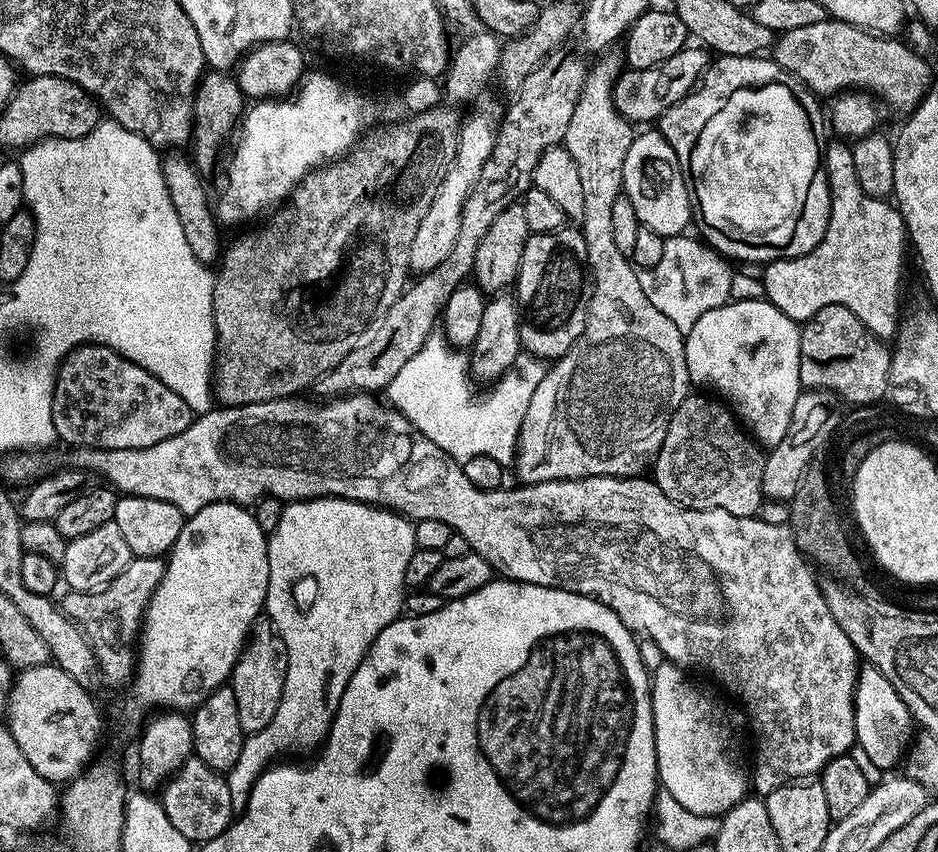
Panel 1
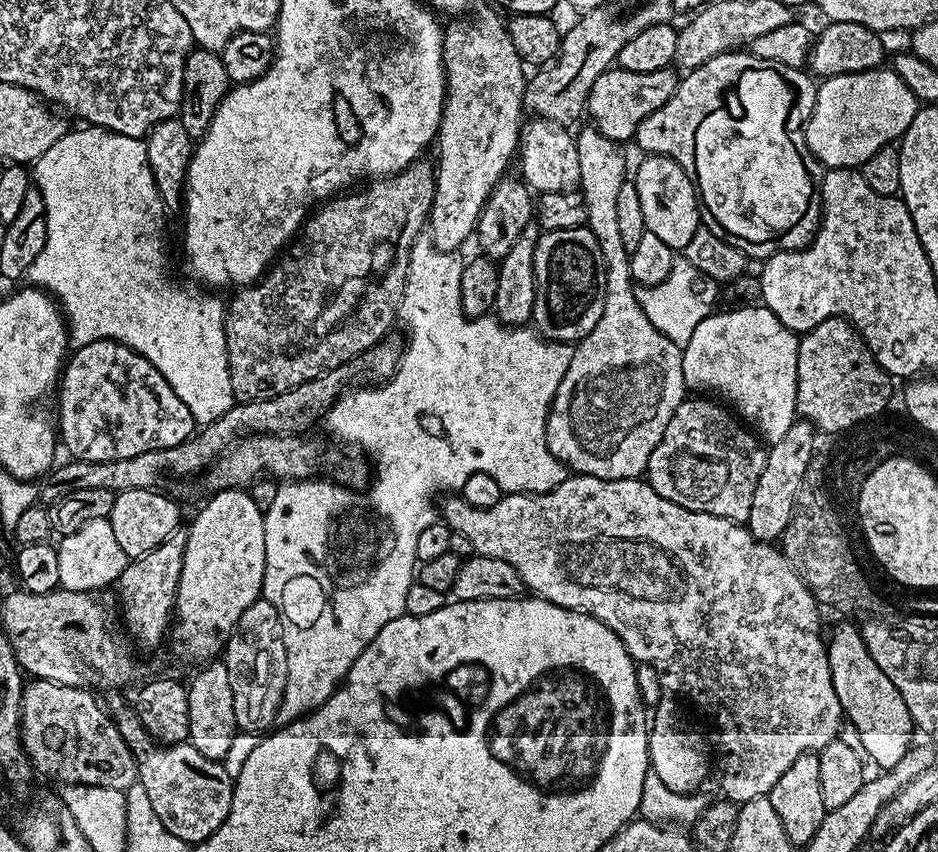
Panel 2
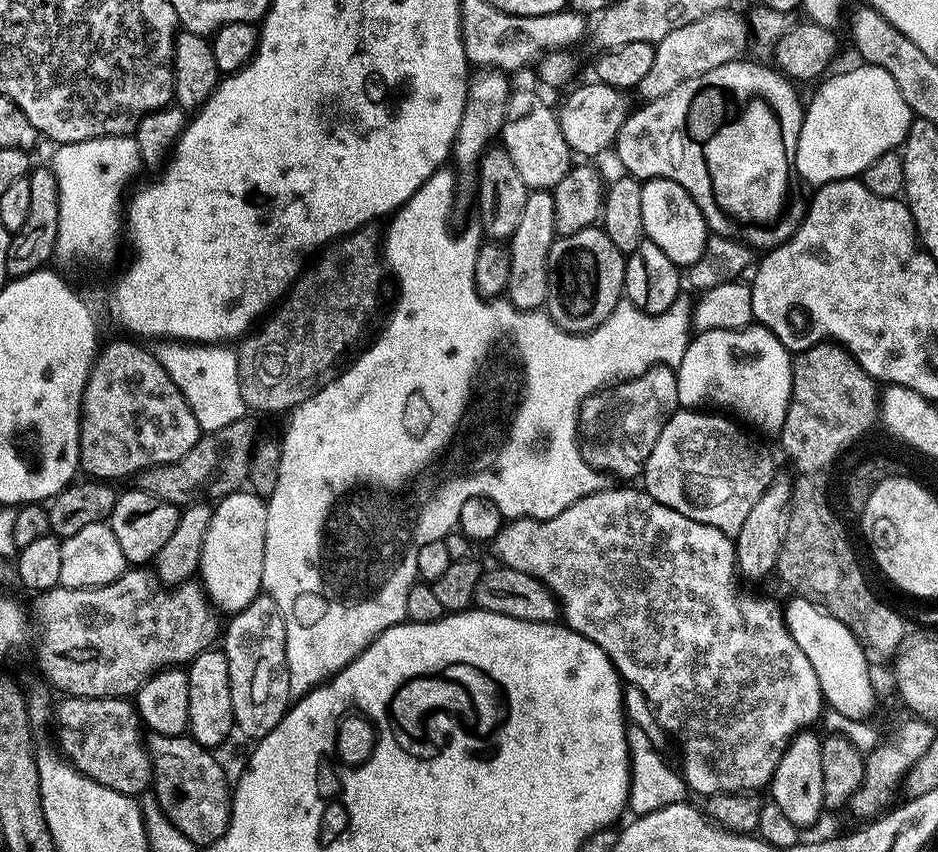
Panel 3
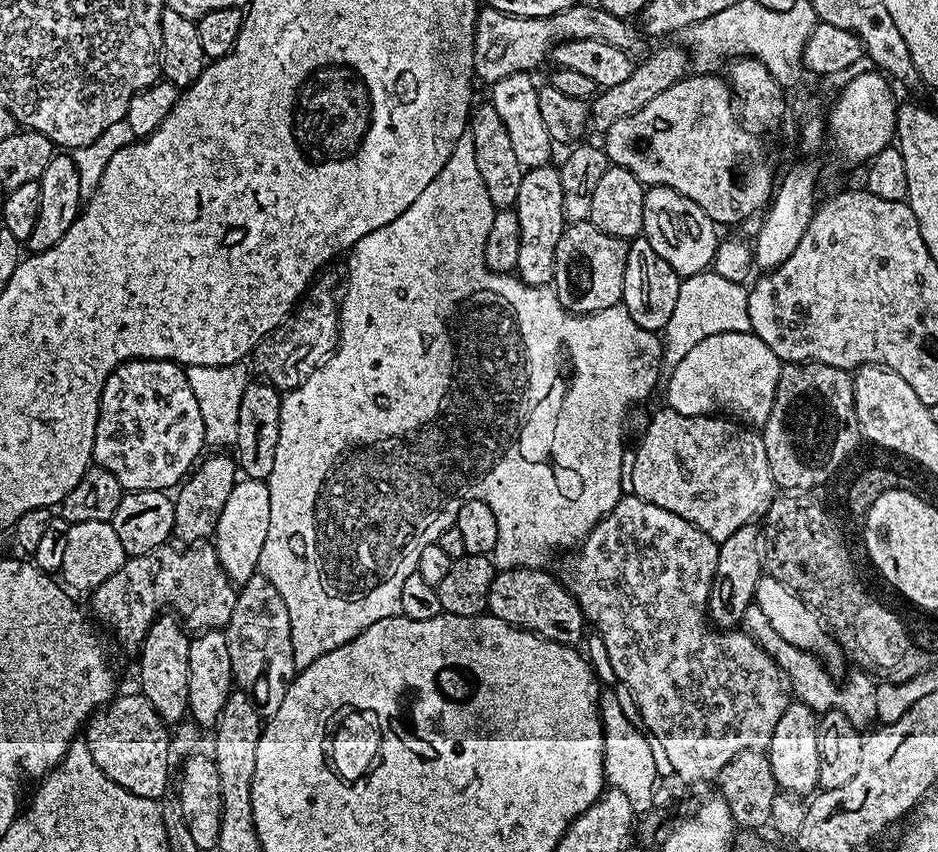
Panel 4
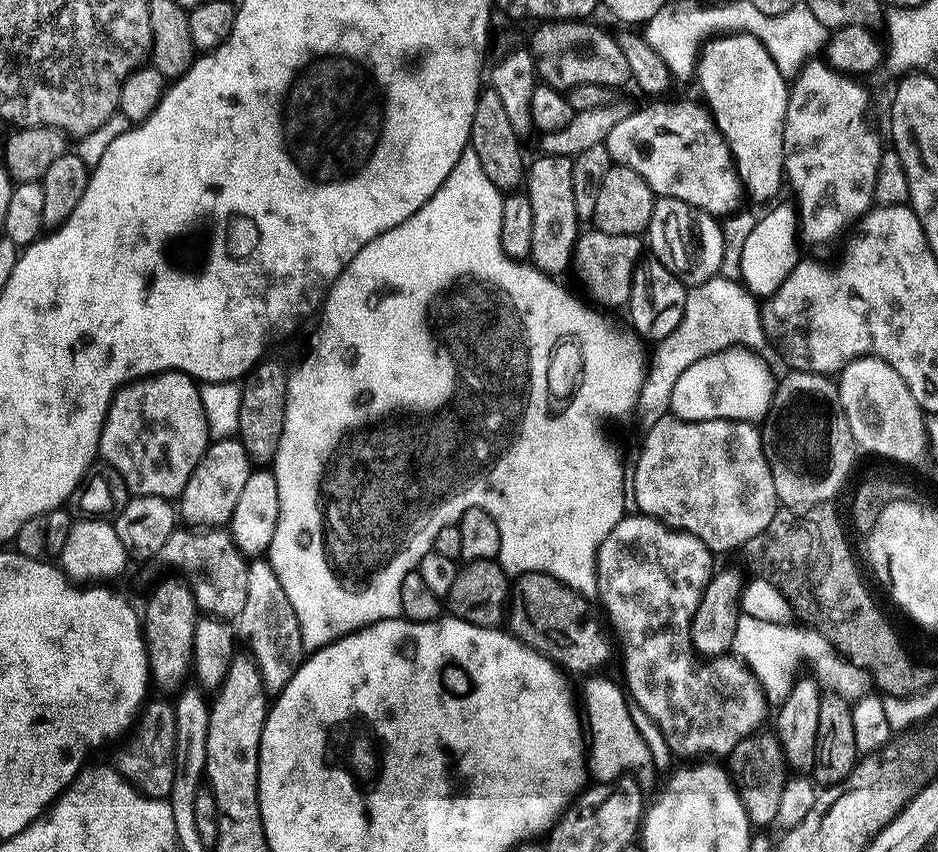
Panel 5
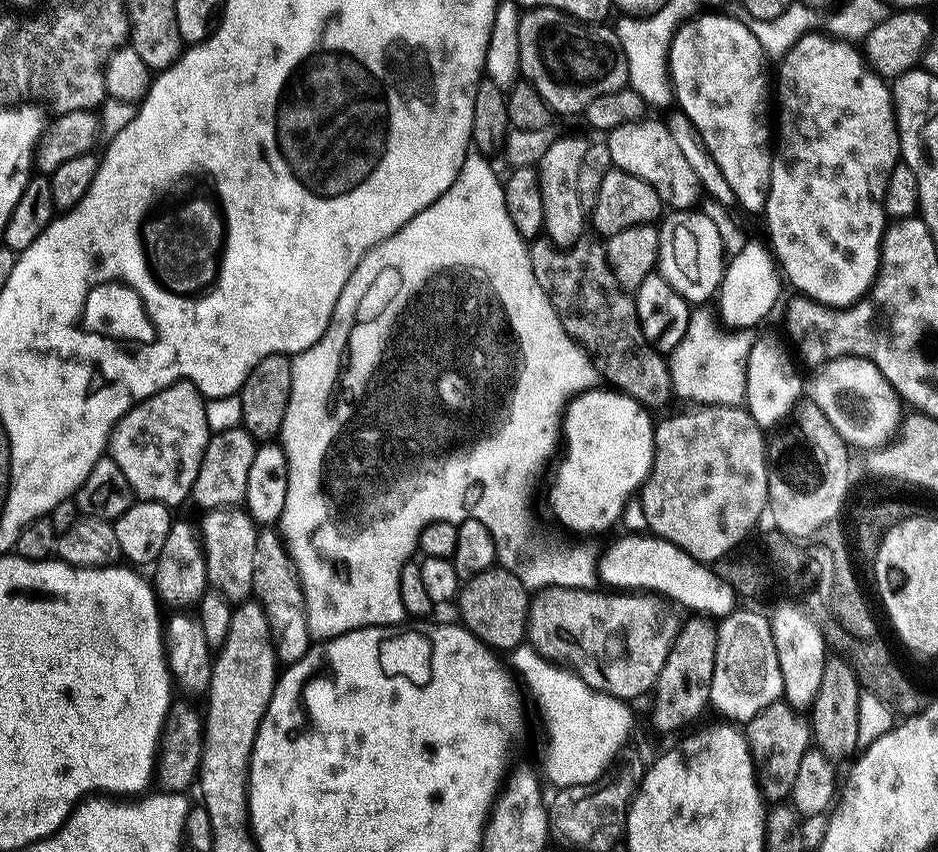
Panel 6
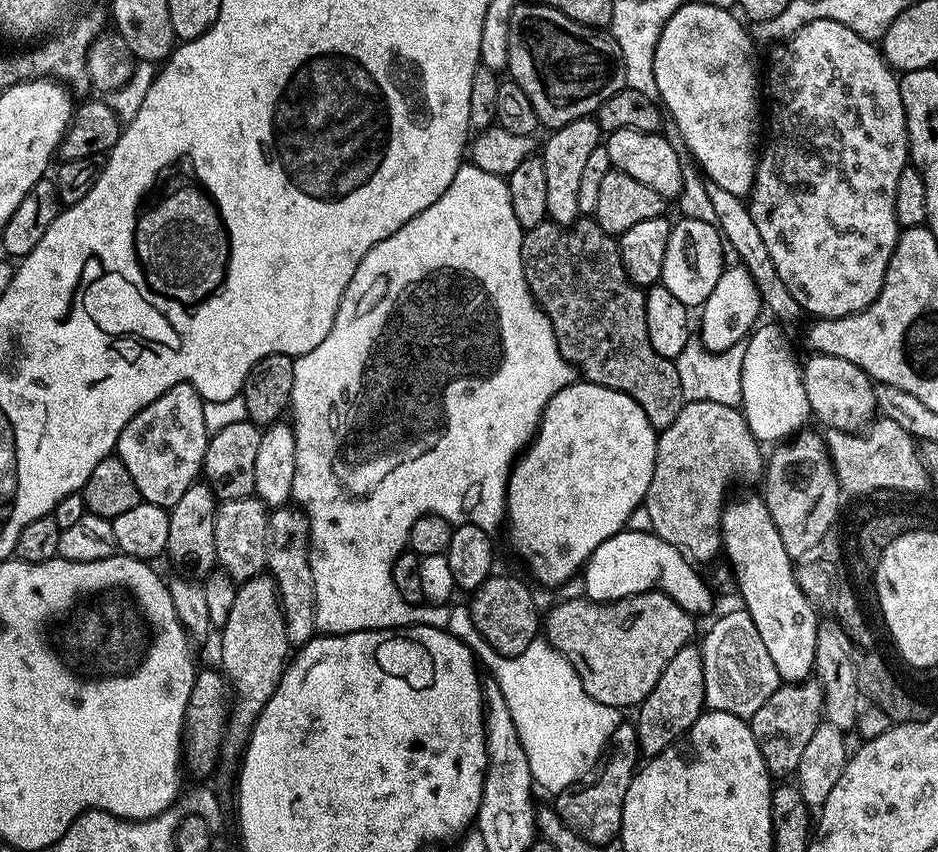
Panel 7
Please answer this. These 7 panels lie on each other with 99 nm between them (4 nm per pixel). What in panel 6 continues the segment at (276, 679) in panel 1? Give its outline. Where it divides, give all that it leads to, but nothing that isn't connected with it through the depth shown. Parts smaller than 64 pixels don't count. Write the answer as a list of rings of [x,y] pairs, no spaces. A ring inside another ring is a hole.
[[[272,530],[261,531],[256,538],[252,596],[264,609],[268,638],[272,642],[273,651],[276,652],[277,661],[284,666],[298,662],[310,647],[308,619],[304,613],[304,591],[300,589],[296,568],[288,557],[283,539]]]

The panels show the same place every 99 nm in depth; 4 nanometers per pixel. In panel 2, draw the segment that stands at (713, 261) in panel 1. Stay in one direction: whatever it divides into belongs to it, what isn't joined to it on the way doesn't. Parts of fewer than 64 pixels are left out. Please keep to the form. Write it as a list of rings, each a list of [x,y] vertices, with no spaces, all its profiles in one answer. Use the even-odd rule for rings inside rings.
[[[678,258],[673,261],[670,274],[662,282],[650,288],[637,287],[635,293],[651,324],[682,348],[690,340],[694,327],[712,314],[718,290],[719,285],[715,281],[694,268],[685,258]]]

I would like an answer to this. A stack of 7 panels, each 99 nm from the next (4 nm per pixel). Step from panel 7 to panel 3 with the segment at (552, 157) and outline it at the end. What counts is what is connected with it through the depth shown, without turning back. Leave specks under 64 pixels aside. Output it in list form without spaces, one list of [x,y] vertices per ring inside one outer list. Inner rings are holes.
[[[532,190],[526,198],[526,206],[522,206],[522,215],[514,234],[507,241],[510,250],[510,276],[506,298],[516,308],[527,312],[540,310],[548,302],[548,258],[550,246],[555,240],[554,198],[551,191]]]

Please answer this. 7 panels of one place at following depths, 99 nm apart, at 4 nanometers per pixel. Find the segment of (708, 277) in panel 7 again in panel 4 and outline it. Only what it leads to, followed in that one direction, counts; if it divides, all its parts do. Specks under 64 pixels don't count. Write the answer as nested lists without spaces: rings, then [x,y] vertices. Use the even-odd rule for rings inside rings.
[[[652,186],[645,191],[643,239],[648,240],[650,246],[654,246],[654,250],[658,250],[662,258],[666,258],[666,262],[670,262],[677,276],[683,278],[696,275],[713,263],[718,243],[716,231],[718,231],[717,225],[708,217],[706,210],[702,210],[698,202],[690,202],[690,198],[678,194],[678,190],[670,190],[666,186]]]

